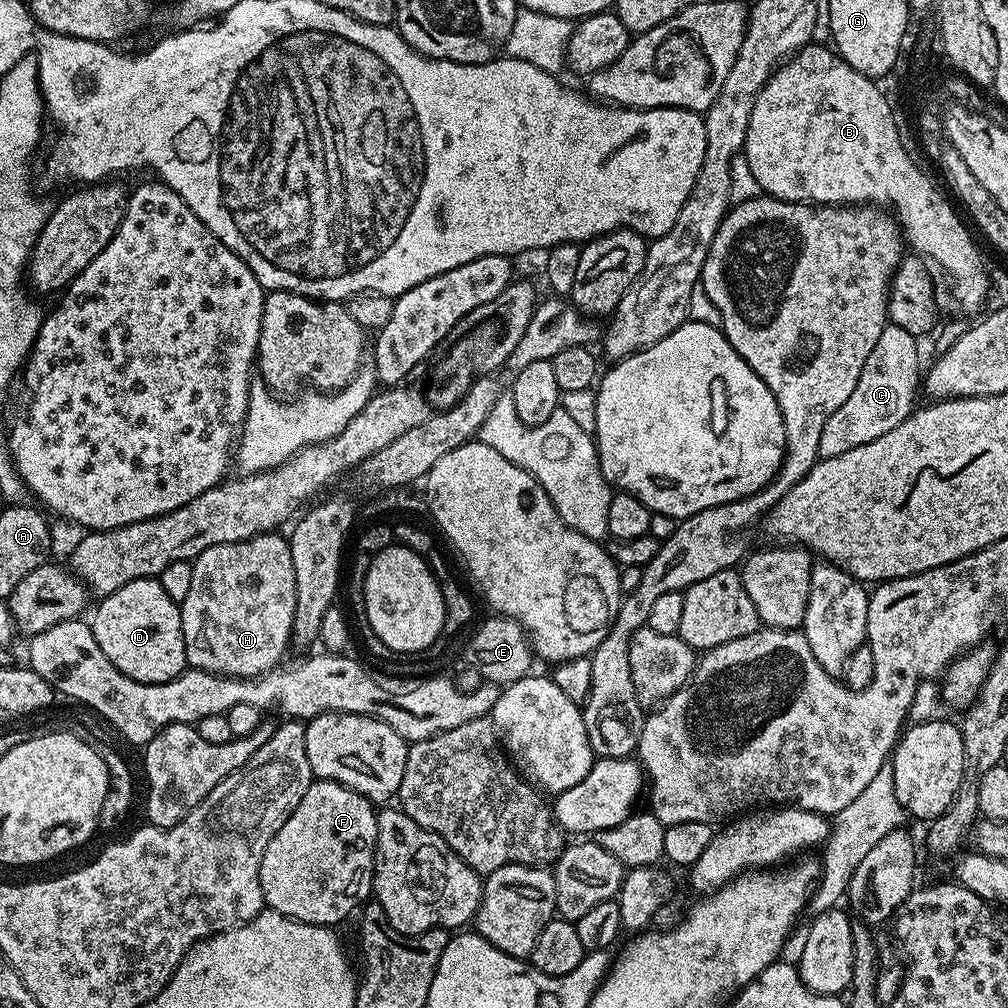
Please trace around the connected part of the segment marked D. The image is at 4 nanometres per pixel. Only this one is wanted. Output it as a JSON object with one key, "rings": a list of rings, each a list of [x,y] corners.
{"rings":[[[159,579],[126,582],[126,586],[114,590],[114,594],[103,597],[97,604],[100,605],[97,606],[96,613],[90,617],[92,633],[98,646],[102,646],[102,654],[106,654],[106,658],[110,658],[110,662],[114,662],[114,666],[122,670],[122,674],[143,684],[165,684],[185,671],[188,659],[182,634],[180,606],[172,601],[166,590],[162,590]]]}

